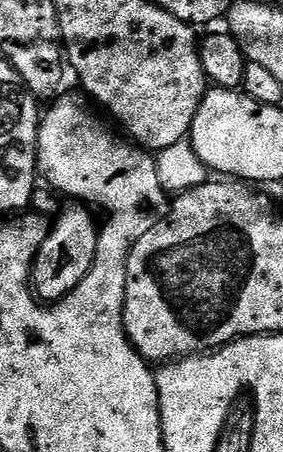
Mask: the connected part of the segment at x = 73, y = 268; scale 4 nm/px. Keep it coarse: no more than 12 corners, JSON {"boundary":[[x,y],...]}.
{"boundary":[[71,203],[31,271],[40,302],[58,303],[91,272],[101,229]]}

